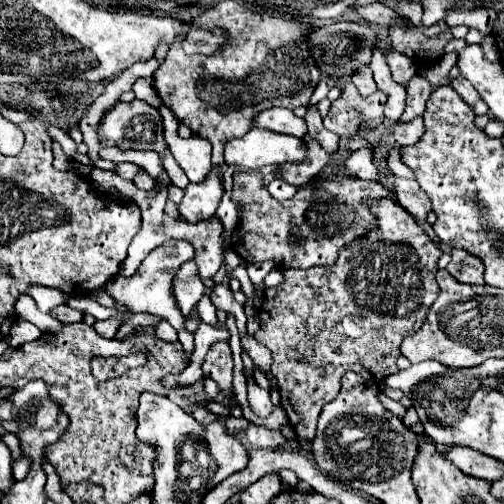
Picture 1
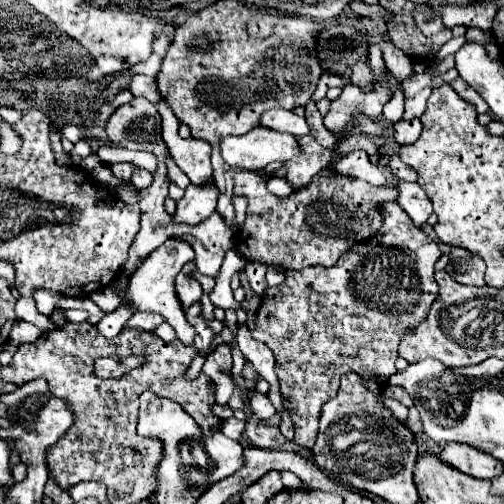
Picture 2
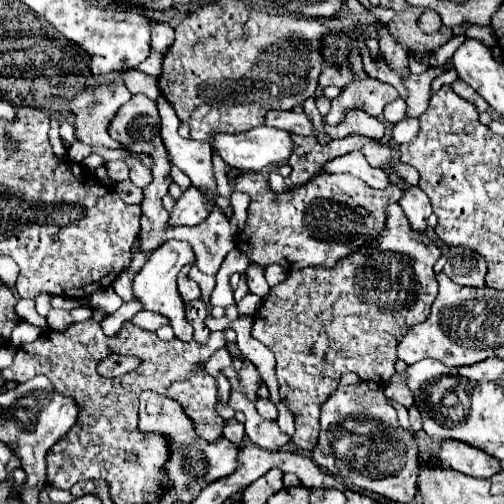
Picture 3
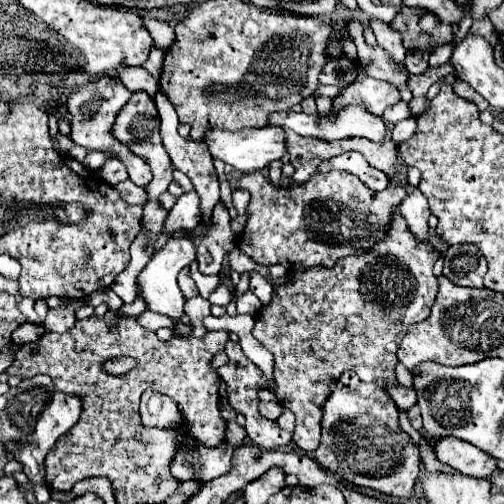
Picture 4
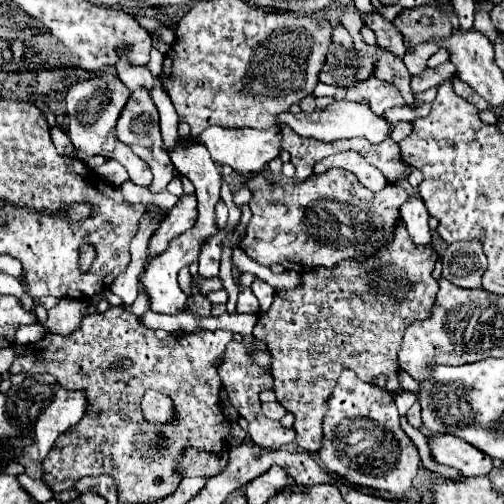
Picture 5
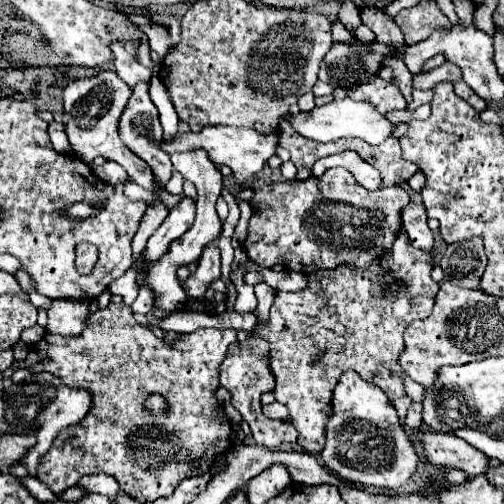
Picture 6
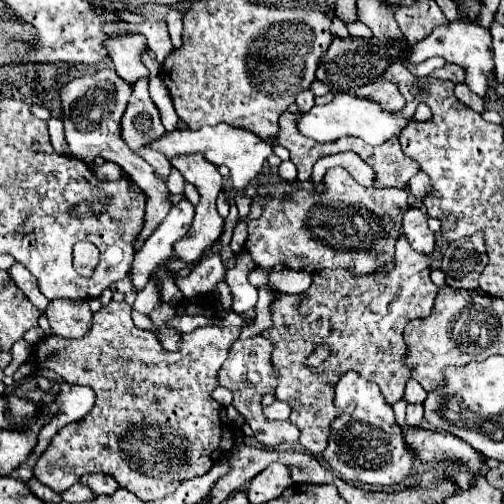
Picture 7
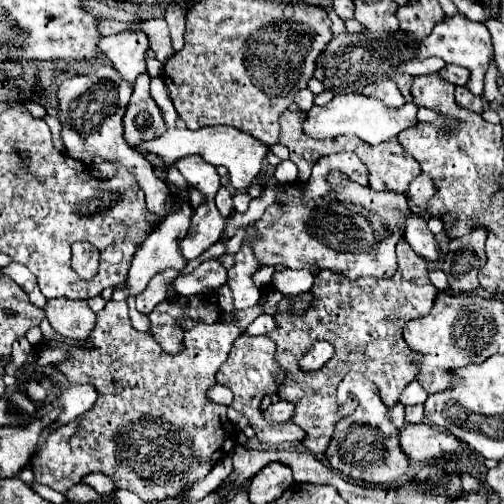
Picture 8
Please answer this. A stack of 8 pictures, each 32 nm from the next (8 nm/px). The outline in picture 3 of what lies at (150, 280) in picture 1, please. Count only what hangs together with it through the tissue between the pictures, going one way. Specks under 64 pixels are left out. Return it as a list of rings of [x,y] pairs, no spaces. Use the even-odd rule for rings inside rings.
[[[166,240],[160,248],[156,248],[152,252],[150,260],[144,264],[144,268],[134,278],[134,298],[144,304],[144,310],[158,312],[158,314],[166,316],[174,328],[176,338],[180,338],[184,342],[192,340],[194,330],[184,316],[184,302],[182,302],[182,296],[180,296],[178,286],[176,286],[176,276],[186,264],[192,264],[192,262],[194,262],[194,252],[192,252],[192,246],[188,242]]]

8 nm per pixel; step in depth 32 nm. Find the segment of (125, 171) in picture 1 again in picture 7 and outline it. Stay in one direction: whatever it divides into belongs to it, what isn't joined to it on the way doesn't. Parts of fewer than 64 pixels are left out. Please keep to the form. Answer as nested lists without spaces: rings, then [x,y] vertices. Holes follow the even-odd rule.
[[[104,162],[102,166],[94,166],[92,170],[100,180],[118,180],[122,176],[122,168],[112,162]]]

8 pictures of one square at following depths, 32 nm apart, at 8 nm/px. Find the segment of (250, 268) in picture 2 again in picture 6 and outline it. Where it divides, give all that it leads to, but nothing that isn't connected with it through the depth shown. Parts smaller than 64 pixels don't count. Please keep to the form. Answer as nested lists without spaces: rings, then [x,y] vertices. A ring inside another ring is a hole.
[[[262,282],[262,284],[256,284],[254,290],[258,300],[256,310],[254,310],[254,314],[256,314],[256,318],[258,318],[258,324],[252,328],[250,336],[256,332],[256,328],[258,328],[260,324],[268,322],[268,312],[270,312],[270,307],[276,295],[275,290],[270,288],[268,284],[264,284],[264,282]]]

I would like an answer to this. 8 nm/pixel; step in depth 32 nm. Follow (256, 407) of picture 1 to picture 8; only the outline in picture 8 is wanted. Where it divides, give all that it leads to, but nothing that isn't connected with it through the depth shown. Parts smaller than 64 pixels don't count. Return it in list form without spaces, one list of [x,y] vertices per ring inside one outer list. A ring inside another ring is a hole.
[[[278,400],[278,402],[272,402],[266,410],[264,410],[264,418],[266,422],[290,422],[292,416],[296,412],[296,406],[288,400]]]

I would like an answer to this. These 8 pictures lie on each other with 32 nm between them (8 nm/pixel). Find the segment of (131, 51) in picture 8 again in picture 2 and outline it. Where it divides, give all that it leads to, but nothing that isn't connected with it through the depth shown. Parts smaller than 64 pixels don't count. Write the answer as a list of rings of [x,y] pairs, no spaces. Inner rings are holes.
[[[132,74],[130,76],[130,92],[134,96],[144,96],[148,98],[152,104],[158,104],[160,100],[160,92],[156,88],[156,80],[152,76],[144,76],[144,74]]]

